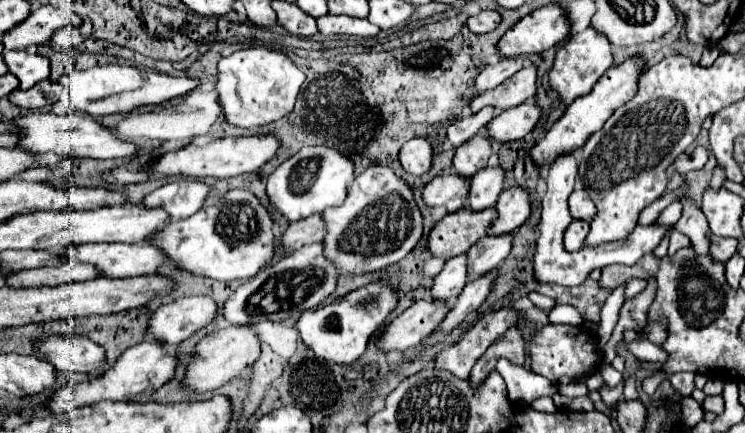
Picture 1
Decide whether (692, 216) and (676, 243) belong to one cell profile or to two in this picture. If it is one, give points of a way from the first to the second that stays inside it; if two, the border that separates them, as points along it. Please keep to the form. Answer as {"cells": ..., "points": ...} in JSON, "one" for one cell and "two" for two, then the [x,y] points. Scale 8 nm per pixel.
{"cells":"two","points":[[675,227],[678,228],[678,230],[681,233],[684,233],[687,237],[689,237],[690,246]]}

